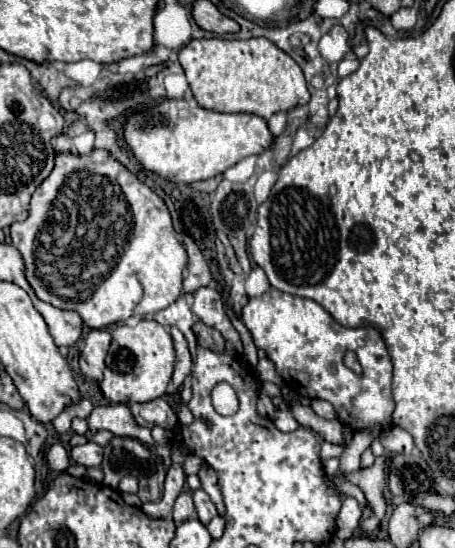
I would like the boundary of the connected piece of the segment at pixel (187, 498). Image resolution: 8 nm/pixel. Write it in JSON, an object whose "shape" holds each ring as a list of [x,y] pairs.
{"shape":[[[182,492],[178,498],[176,498],[176,504],[174,504],[174,522],[176,524],[182,524],[186,522],[188,518],[194,516],[194,502],[192,502],[192,494],[190,492]]]}

